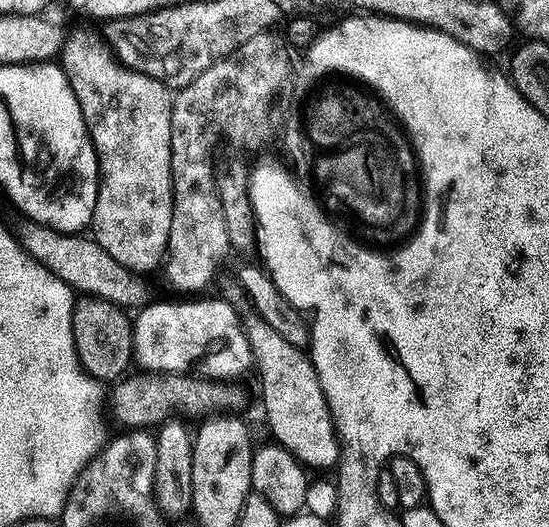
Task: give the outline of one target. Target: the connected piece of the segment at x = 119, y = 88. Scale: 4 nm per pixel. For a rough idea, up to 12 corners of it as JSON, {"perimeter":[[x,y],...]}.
{"perimeter":[[91,30],[61,65],[99,157],[90,233],[132,272],[173,220],[163,82]]}

